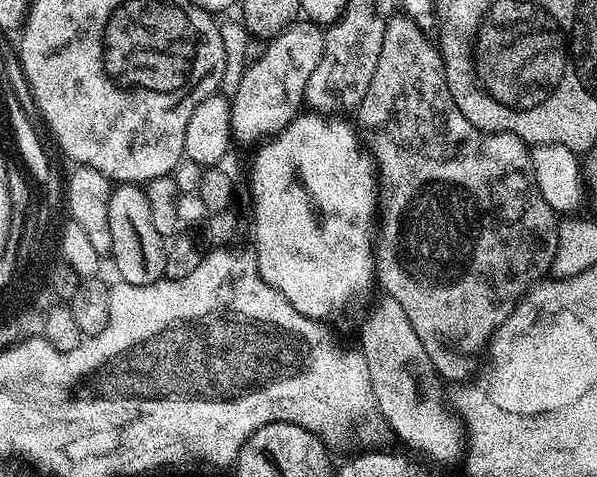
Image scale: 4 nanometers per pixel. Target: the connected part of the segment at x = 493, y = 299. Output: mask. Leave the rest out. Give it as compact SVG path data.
M395 16L387 24L387 32L383 32L383 49L379 52L379 64L375 64L375 76L371 76L371 88L367 88L367 96L363 96L361 105L356 107L356 121L365 130L364 141L375 157L379 167L380 177L389 188L389 195L383 198L383 221L379 228L379 243L375 252L377 259L377 278L384 293L394 298L407 312L407 320L411 320L411 328L415 328L415 336L423 343L427 356L431 356L431 364L435 364L442 379L465 378L477 362L473 357L484 351L493 341L493 333L513 315L513 309L521 303L522 298L550 273L552 262L556 258L557 229L559 216L543 200L543 192L539 192L537 181L533 179L533 165L529 159L530 147L514 134L486 134L483 130L476 130L459 112L455 100L451 100L451 92L447 88L445 79L445 61L441 58L441 51L435 45L430 35L421 30L415 19Z

